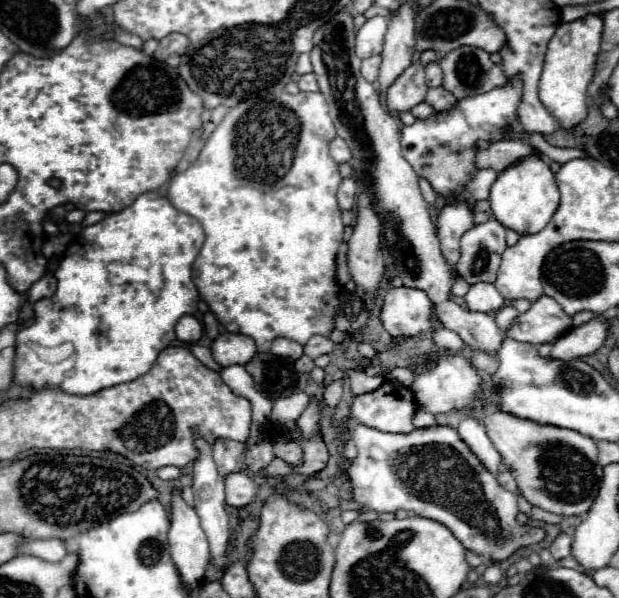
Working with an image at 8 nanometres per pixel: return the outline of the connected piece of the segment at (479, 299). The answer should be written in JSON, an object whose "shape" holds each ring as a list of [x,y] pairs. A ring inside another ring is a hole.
{"shape":[[[487,282],[473,284],[465,294],[465,302],[469,310],[485,312],[485,314],[493,314],[505,306],[505,298],[499,294],[495,284],[487,284]]]}

